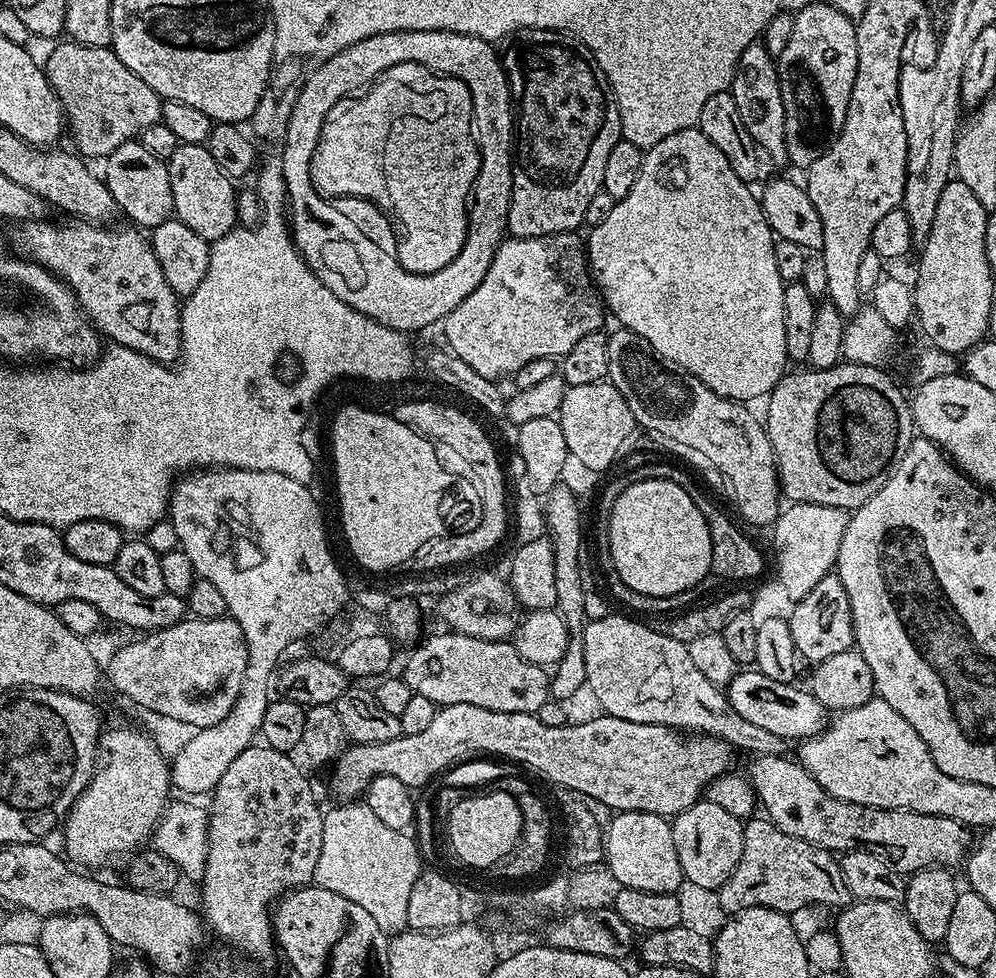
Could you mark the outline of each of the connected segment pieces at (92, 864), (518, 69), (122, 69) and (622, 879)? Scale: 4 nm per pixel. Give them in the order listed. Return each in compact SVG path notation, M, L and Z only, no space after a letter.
M120 724L117 728L105 727L98 741L92 783L86 786L86 790L82 790L82 794L76 799L72 811L62 824L64 844L68 847L67 859L85 869L96 870L92 868L100 868L103 864L110 863L115 856L127 857L143 849L153 839L156 825L164 818L165 808L170 803L168 792L172 791L169 761L166 756L164 760L159 746L142 729L131 728L128 724Z
M529 28L512 42L502 52L504 72L512 91L515 132L508 231L518 238L576 232L584 224L586 206L603 189L606 158L610 158L610 150L622 139L620 111L612 87L590 49L563 32Z
M71 42L63 43L49 54L48 61L43 61L42 67L54 94L60 100L67 131L70 136L72 132L72 140L76 143L75 151L81 157L107 158L111 152L118 150L118 146L137 139L140 132L146 130L146 126L161 123L162 98L154 89L146 86L146 82L142 82L142 78L138 78L138 74L134 74L134 70L130 70L130 66L126 66L111 47L95 48Z
M618 812L608 820L604 837L603 859L606 868L614 874L622 888L633 888L643 892L679 893L680 884L685 883L682 866L679 865L678 851L675 849L672 825L658 814L645 812Z

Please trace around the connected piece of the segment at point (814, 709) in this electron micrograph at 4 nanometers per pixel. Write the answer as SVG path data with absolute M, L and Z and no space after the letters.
M740 670L726 685L726 695L742 718L789 742L803 742L819 736L828 727L830 713L811 690L796 687L795 683L774 682L774 678L766 678L766 674L755 670Z

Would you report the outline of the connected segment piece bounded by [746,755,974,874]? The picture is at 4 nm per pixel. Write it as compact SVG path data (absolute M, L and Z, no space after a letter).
M787 755L756 756L746 769L759 807L768 811L765 812L767 819L776 824L778 830L833 854L878 854L878 858L886 858L901 874L913 874L933 866L952 870L955 864L965 863L974 836L964 825L954 822L954 818L906 812L903 808L871 808L834 798L834 794L818 786L800 763L790 759Z

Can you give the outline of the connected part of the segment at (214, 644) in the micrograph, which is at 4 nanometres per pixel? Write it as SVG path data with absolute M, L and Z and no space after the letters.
M231 616L209 620L185 618L174 626L166 626L157 632L132 639L136 640L122 645L109 658L108 668L106 664L106 684L114 688L118 695L129 696L138 707L149 708L168 720L177 720L180 724L189 724L189 729L199 730L222 722L222 718L230 714L234 702L241 699L244 679L250 676L248 651L242 626L238 626L238 622Z

